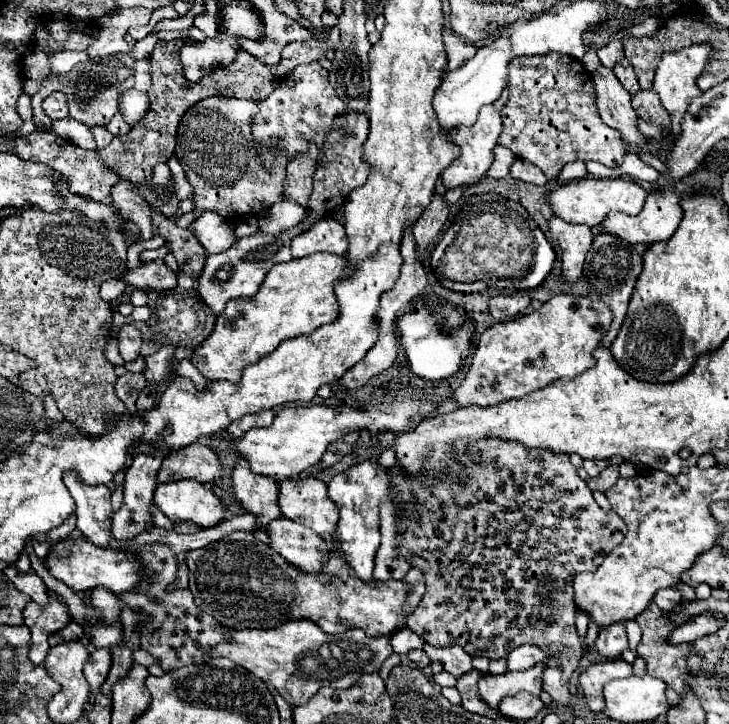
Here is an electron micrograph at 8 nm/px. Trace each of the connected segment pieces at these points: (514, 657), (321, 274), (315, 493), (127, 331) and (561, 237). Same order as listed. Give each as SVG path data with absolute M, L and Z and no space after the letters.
M522 645L508 655L508 659L506 659L508 671L526 671L538 663L544 663L546 657L548 657L546 651L536 649L534 645Z
M316 253L274 265L254 297L238 297L226 303L226 309L216 319L212 335L196 347L190 357L192 365L208 381L226 379L236 383L244 367L270 355L282 341L312 333L314 329L336 321L338 301L334 297L334 281L352 271L346 257L330 253Z
M316 477L278 483L278 507L284 517L314 529L322 537L328 537L338 523L338 509L328 501L326 483Z
M124 325L118 333L118 349L124 361L134 361L140 355L142 333L134 325Z
M552 217L550 231L562 251L562 281L572 285L582 277L584 259L592 247L592 229L588 225L572 225L560 217Z

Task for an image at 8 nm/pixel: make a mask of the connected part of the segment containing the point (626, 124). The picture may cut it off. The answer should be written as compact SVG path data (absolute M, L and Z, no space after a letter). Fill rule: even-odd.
M600 65L592 73L592 81L596 89L596 107L602 121L608 127L618 129L628 145L650 151L652 141L642 137L642 133L638 133L636 127L638 117L634 115L634 109L630 105L630 93L626 93L622 83L614 77L614 71Z

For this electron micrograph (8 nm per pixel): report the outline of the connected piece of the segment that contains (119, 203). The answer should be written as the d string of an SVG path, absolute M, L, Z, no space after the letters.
M126 181L114 185L112 197L114 205L122 211L126 221L134 221L134 225L138 225L142 241L148 241L154 235L154 231L152 231L152 211L146 205L146 201L142 201L142 197L136 195L136 191L132 191Z

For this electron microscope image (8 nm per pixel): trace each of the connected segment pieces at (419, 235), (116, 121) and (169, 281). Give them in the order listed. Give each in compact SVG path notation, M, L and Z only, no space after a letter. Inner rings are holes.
M434 195L434 201L426 207L426 211L422 213L422 217L418 219L418 223L414 225L414 241L418 245L418 261L422 259L426 247L436 239L436 235L440 233L446 217L448 217L450 207L444 203L444 197Z
M116 113L116 115L110 119L110 123L106 125L106 129L108 129L112 135L124 135L124 133L130 131L130 125L122 119L120 113Z
M152 261L146 265L140 265L138 269L124 275L128 285L138 289L152 289L152 291L168 291L176 287L176 277L170 267L166 267L164 261Z

